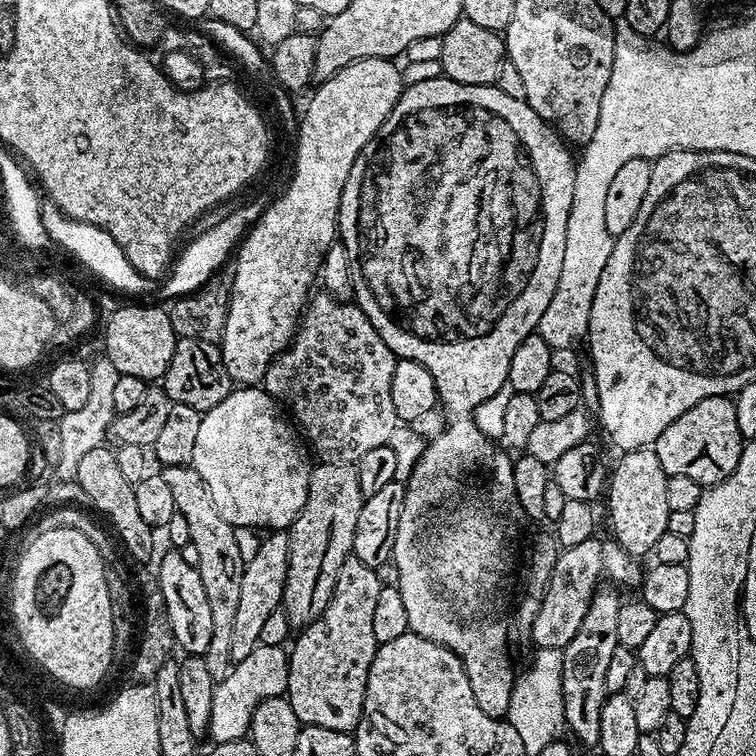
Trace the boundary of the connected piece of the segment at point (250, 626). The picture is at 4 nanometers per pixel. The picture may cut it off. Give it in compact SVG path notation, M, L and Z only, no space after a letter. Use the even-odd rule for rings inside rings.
M272 530L261 539L255 557L244 562L242 570L242 594L238 597L238 611L234 613L233 661L246 658L250 650L260 643L262 625L269 614L284 603L286 570L288 569L288 534L284 530Z

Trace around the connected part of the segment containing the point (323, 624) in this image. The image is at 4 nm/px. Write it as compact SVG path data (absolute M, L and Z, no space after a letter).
M358 558L342 562L334 594L314 622L299 629L300 636L288 652L286 699L294 706L301 725L326 726L326 730L351 733L364 713L368 671L376 657L374 609L378 606L381 573Z

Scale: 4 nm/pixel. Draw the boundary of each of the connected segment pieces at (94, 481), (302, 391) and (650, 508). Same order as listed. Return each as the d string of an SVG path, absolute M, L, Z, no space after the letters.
M107 446L88 451L78 462L75 483L80 484L85 498L108 519L107 527L114 533L115 539L117 541L120 539L124 543L125 550L134 559L142 559L152 544L154 532L150 525L142 522L142 517L138 515L138 506L134 506L134 486L126 482L126 477L122 475L115 451L111 447L108 449Z
M316 294L309 299L304 309L300 327L297 328L292 343L278 353L274 362L270 362L262 387L277 405L285 409L288 407L292 411L291 419L295 427L302 433L310 448L312 443L311 451L314 456L316 451L315 459L319 463L355 466L362 454L386 444L398 424L394 397L390 395L390 382L394 382L397 359L390 346L382 342L382 334L374 330L370 318L366 318L366 314L355 302L335 300L327 294Z
M649 446L647 448L639 448L633 452L623 453L619 457L621 460L617 462L616 465L611 465L610 475L606 480L606 497L608 496L608 524L612 527L612 536L615 543L622 549L623 552L627 552L629 556L633 558L641 558L640 556L648 556L652 551L654 542L658 542L658 538L662 538L662 534L668 530L668 507L666 506L666 482L668 481L668 476L662 470L662 462L658 462L658 454L656 453L655 447Z

